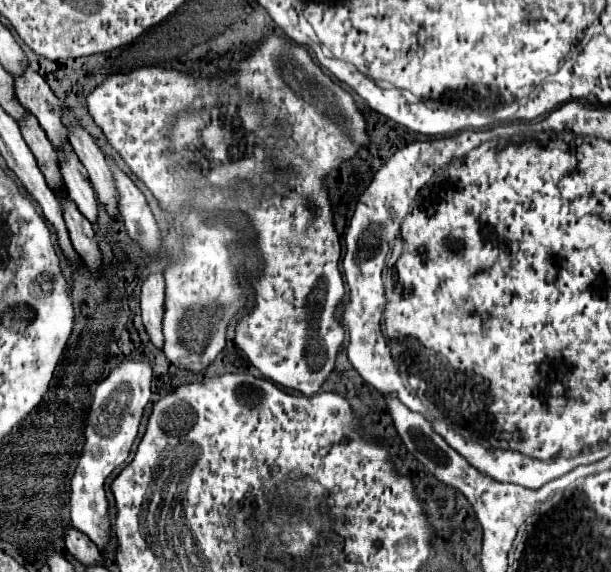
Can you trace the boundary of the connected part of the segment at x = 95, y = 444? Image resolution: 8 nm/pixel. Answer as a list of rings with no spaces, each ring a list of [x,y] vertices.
[[[125,358],[111,374],[99,382],[85,426],[85,446],[71,478],[71,524],[85,532],[99,548],[109,542],[109,504],[105,496],[105,478],[127,460],[131,444],[137,436],[137,428],[143,416],[143,408],[151,398],[153,370],[147,360]]]

